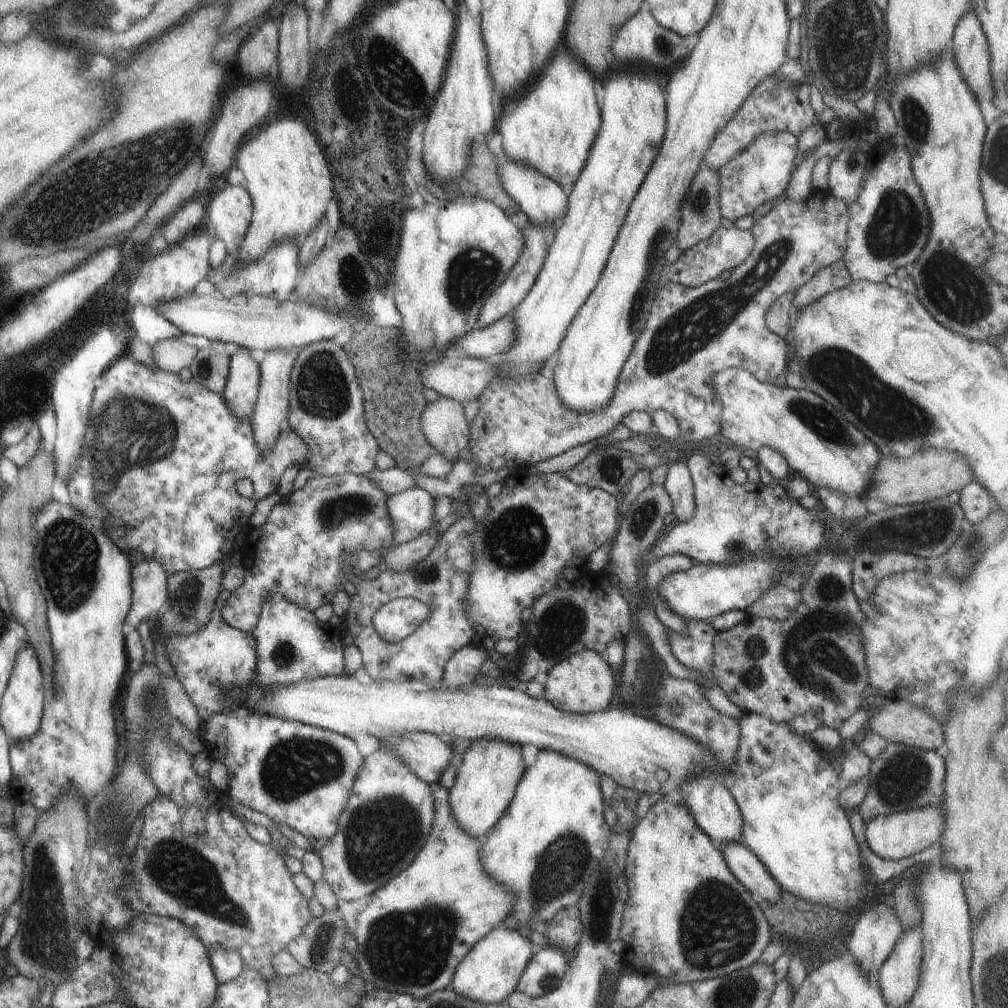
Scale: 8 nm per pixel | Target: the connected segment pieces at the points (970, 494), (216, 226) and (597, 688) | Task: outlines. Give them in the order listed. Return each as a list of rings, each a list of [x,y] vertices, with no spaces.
[[[971,480],[959,490],[958,506],[963,510],[963,517],[969,524],[977,524],[985,520],[985,516],[991,512],[989,506],[989,494],[983,486]]]
[[[231,178],[227,186],[213,194],[206,211],[211,235],[221,239],[229,256],[234,256],[252,215],[252,202],[241,181]]]
[[[584,649],[562,659],[546,673],[541,699],[567,713],[587,714],[607,708],[615,688],[611,668],[593,650]]]

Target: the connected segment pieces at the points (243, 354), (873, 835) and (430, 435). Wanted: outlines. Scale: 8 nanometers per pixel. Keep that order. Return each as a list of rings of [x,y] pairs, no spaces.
[[[239,348],[230,356],[226,384],[220,394],[235,416],[247,418],[252,414],[259,394],[259,364],[247,354],[247,348]]]
[[[926,805],[917,810],[875,816],[865,824],[865,843],[877,857],[895,861],[931,847],[941,836],[943,828],[945,828],[945,822],[943,822],[943,811],[940,806]]]
[[[439,396],[425,404],[420,415],[420,430],[435,451],[453,461],[470,443],[463,407],[450,397]]]

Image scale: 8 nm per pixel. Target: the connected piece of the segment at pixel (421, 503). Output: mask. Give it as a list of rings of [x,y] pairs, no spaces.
[[[413,486],[387,495],[385,512],[391,520],[391,544],[388,548],[392,549],[431,527],[434,499],[421,488]]]

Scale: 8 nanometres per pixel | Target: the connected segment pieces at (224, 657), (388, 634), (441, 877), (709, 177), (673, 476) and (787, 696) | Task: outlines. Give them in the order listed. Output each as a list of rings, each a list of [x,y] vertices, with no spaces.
[[[220,588],[209,620],[203,626],[185,634],[171,633],[169,638],[169,663],[175,679],[191,698],[202,722],[225,708],[238,706],[236,701],[241,698],[239,692],[251,686],[255,678],[257,654],[251,632],[233,629],[220,618],[220,608],[229,598],[229,594],[227,590]]]
[[[399,597],[375,612],[372,626],[385,643],[395,643],[419,629],[427,616],[429,610],[425,604],[410,597]]]
[[[429,783],[428,786],[433,815],[425,843],[407,868],[371,894],[363,910],[354,910],[349,930],[357,944],[354,960],[359,976],[371,982],[374,989],[411,996],[415,1000],[423,1000],[425,996],[448,987],[455,968],[467,952],[496,928],[513,906],[513,896],[483,872],[478,855],[483,839],[473,838],[457,828],[447,806],[447,789],[438,783]]]
[[[699,168],[691,183],[685,196],[683,196],[683,203],[681,206],[679,227],[675,232],[674,246],[677,246],[681,252],[687,251],[689,248],[695,246],[699,242],[706,240],[720,227],[721,214],[719,213],[719,178],[717,178],[716,170],[711,168]]]
[[[675,460],[668,463],[667,476],[662,488],[671,498],[671,513],[675,521],[685,522],[693,515],[694,498],[692,496],[692,483],[684,461]]]
[[[820,548],[816,562],[813,564],[805,584],[801,586],[801,600],[791,610],[790,616],[787,616],[785,620],[774,620],[747,614],[743,620],[737,622],[732,628],[716,632],[713,636],[711,650],[711,674],[715,678],[716,686],[732,704],[735,704],[744,713],[755,712],[755,714],[769,718],[771,722],[789,722],[793,718],[805,714],[805,712],[813,712],[813,714],[819,716],[821,725],[829,728],[833,728],[833,724],[839,726],[839,721],[845,721],[860,708],[863,701],[862,692],[868,684],[867,674],[865,674],[867,670],[865,670],[863,664],[863,648],[861,648],[861,642],[859,642],[859,638],[861,638],[859,636],[859,624],[863,622],[863,613],[851,589],[851,568],[852,562],[848,552],[831,552],[831,550]]]

